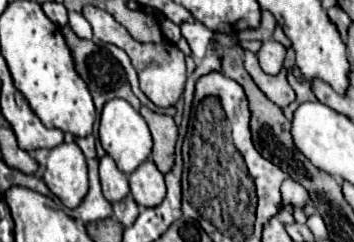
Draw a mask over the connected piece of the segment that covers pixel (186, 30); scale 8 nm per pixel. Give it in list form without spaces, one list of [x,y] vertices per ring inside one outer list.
[[[185,22],[185,24],[181,24],[181,34],[189,42],[189,48],[191,48],[193,56],[203,58],[207,48],[211,46],[213,32],[209,28],[205,28],[201,22],[193,22],[193,24]]]

